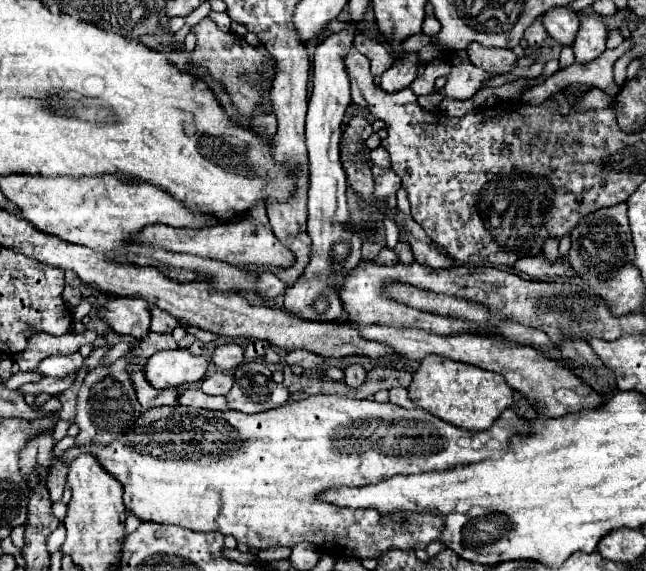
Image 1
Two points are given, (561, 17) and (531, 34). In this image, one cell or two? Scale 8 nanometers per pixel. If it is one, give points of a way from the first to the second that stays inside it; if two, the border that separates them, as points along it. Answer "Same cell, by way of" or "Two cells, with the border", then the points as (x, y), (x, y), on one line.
Two cells, with the border (540, 18), (543, 22), (544, 28), (546, 29), (546, 32), (548, 33), (549, 40)

